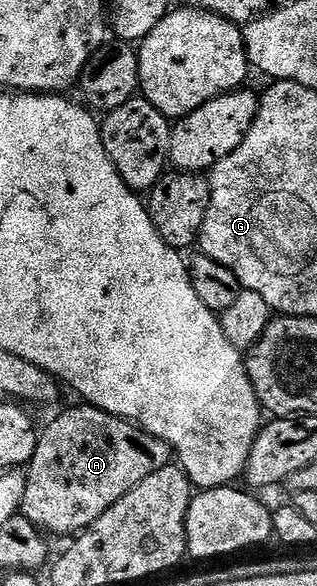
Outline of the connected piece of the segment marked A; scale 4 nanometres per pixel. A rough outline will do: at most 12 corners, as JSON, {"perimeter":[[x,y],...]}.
{"perimeter":[[87,403],[36,438],[20,513],[83,533],[172,448]]}

